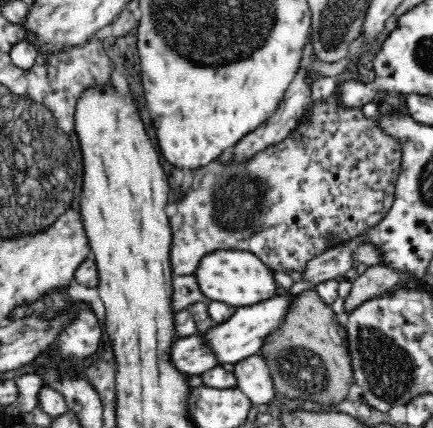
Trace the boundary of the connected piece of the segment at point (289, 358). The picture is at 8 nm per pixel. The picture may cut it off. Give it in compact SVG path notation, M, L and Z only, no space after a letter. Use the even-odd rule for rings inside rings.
M315 289L294 295L284 322L264 338L260 354L268 365L276 393L292 400L302 398L327 406L338 404L346 400L355 382L343 321Z

